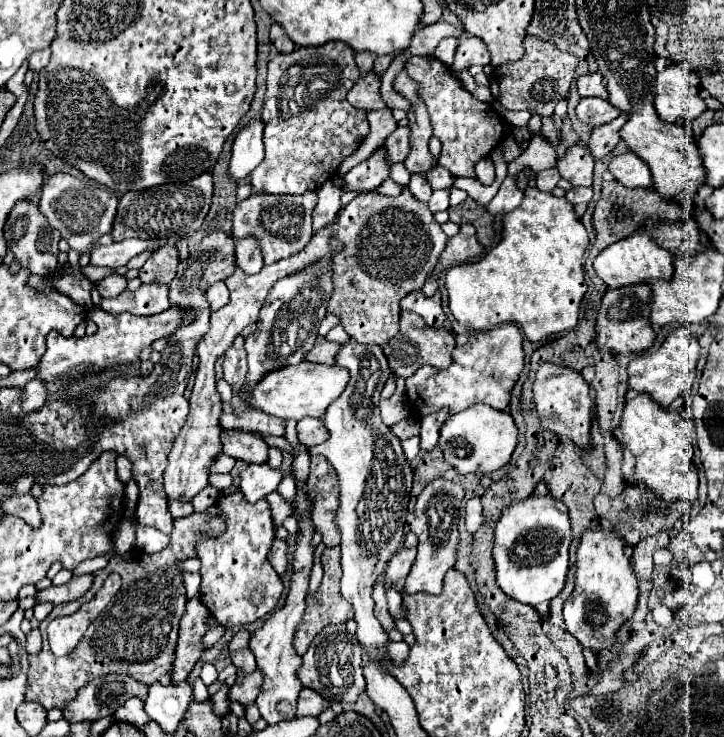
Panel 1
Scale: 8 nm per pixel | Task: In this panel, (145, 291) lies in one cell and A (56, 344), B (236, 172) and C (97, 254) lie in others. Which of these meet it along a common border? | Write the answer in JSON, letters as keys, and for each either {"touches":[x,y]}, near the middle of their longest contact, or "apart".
{"A":{"touches":[131,313]},"B":"apart","C":"apart"}

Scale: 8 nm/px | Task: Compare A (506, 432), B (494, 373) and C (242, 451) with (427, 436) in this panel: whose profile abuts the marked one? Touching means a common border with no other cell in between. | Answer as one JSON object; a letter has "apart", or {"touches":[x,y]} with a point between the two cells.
{"A":{"touches":[440,429]},"B":{"touches":[436,411]},"C":"apart"}

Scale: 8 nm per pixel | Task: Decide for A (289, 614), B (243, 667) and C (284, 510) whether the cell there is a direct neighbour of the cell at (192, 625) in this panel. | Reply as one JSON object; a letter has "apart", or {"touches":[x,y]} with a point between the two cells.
{"A":"apart","B":"apart","C":"apart"}

